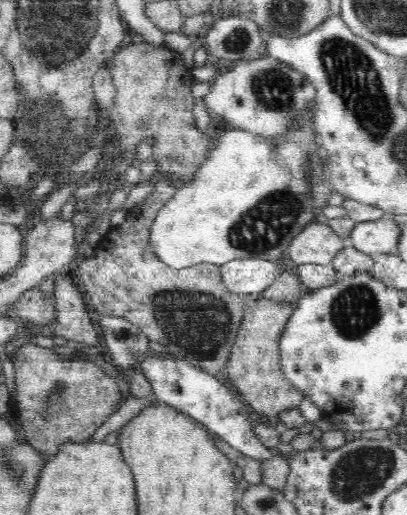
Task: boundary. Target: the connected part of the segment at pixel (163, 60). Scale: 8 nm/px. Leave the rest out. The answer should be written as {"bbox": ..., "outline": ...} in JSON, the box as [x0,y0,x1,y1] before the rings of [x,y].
{"bbox":[109,42,216,184],"outline":[[[147,42],[131,43],[115,52],[109,70],[117,91],[110,109],[110,123],[121,153],[132,151],[142,141],[149,141],[153,147],[151,159],[157,163],[160,176],[175,184],[194,180],[216,139],[210,140],[197,128],[191,92],[196,80],[181,54]]]}

